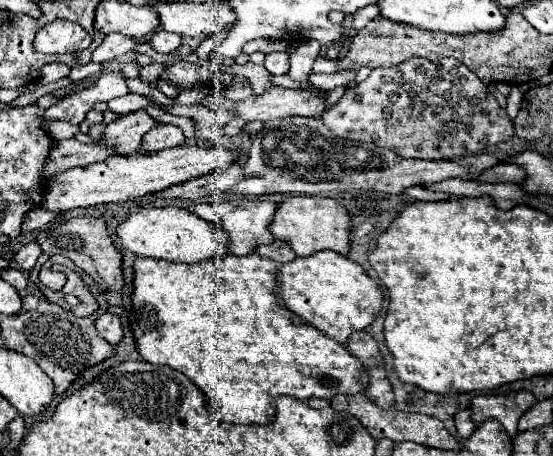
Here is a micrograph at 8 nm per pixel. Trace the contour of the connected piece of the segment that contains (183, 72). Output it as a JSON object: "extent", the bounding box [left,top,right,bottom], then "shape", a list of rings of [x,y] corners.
{"extent":[160,61,212,89],"shape":[[[180,61],[180,63],[174,63],[174,65],[168,65],[166,71],[160,75],[160,79],[164,81],[172,81],[184,89],[194,89],[198,85],[208,85],[212,83],[212,73],[200,65],[194,65],[194,63],[186,63],[186,61]]]}

